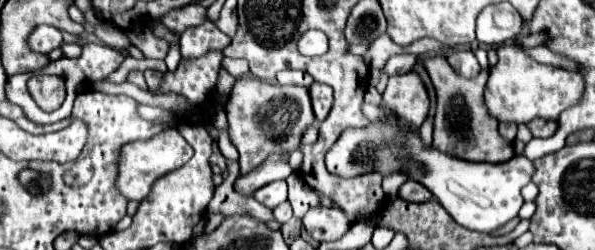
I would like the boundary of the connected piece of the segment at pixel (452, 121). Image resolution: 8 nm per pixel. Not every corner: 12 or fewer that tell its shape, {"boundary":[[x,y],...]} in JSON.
{"boundary":[[423,64],[437,94],[433,148],[499,164],[515,148],[483,102],[489,70]]}

